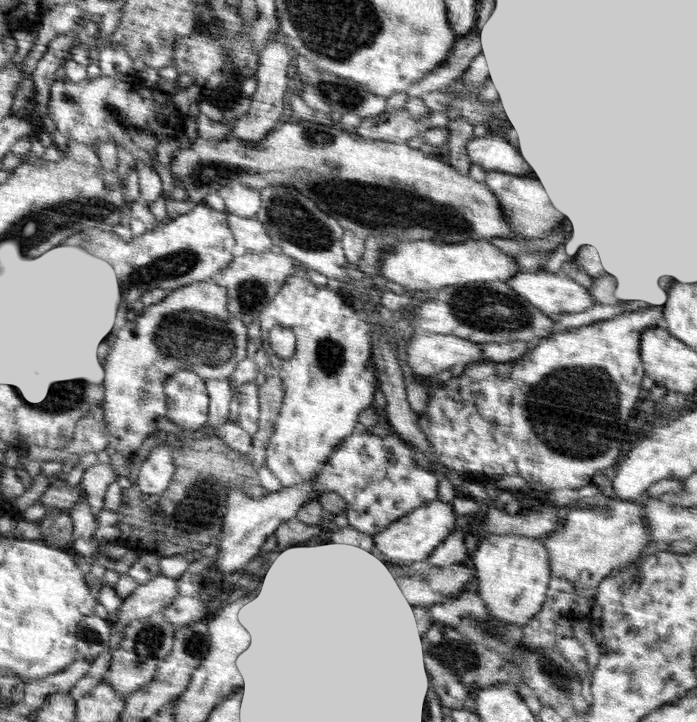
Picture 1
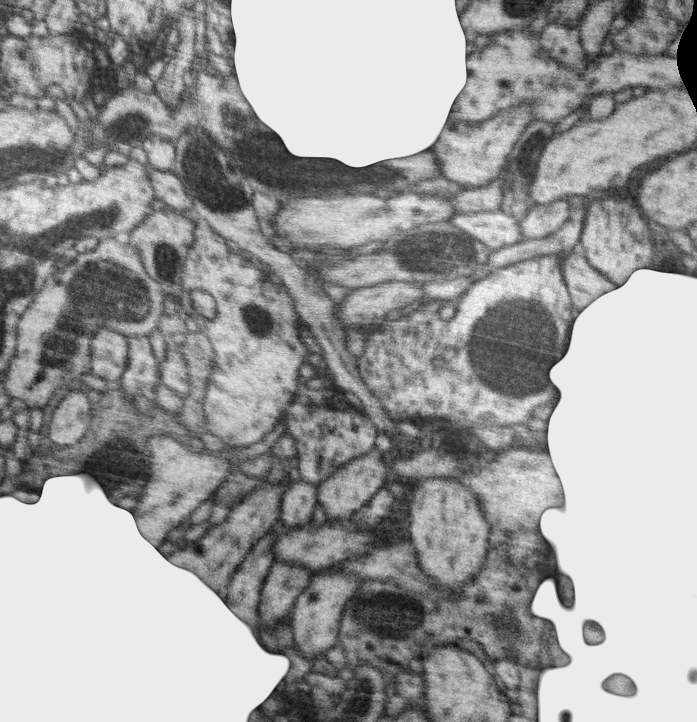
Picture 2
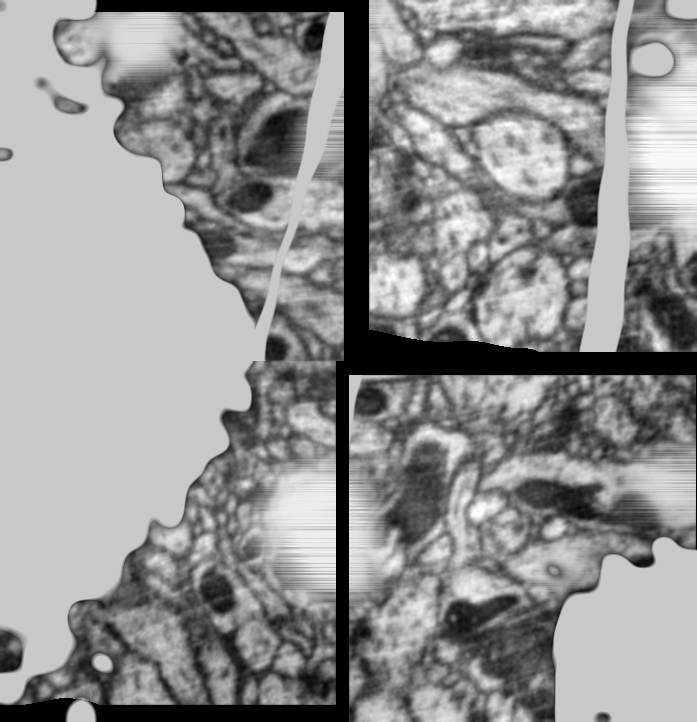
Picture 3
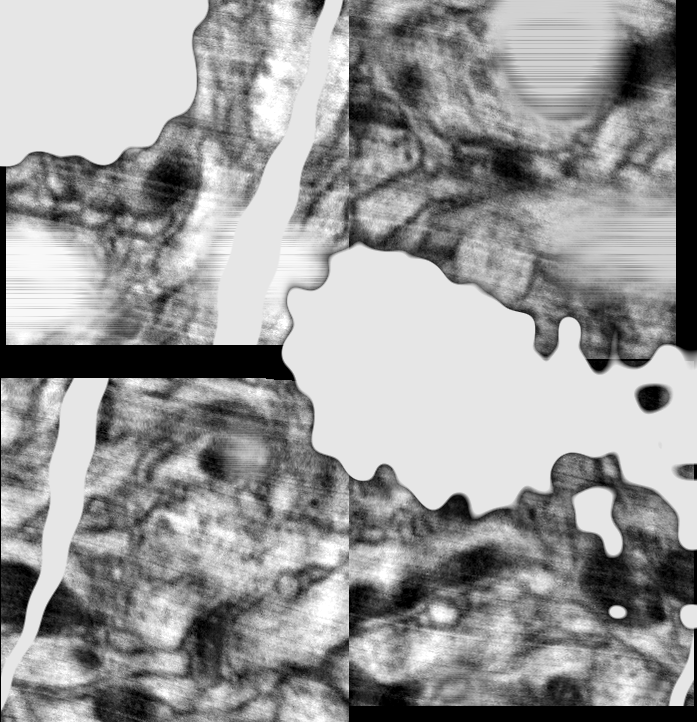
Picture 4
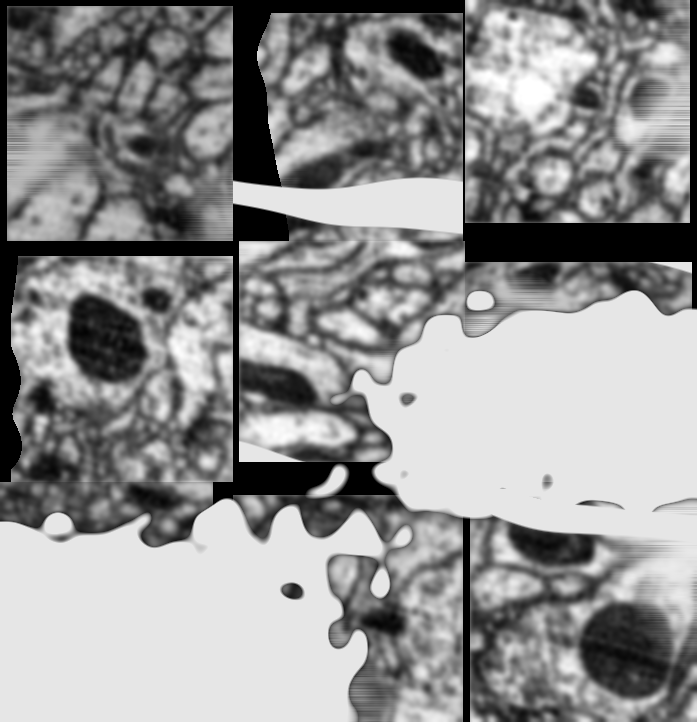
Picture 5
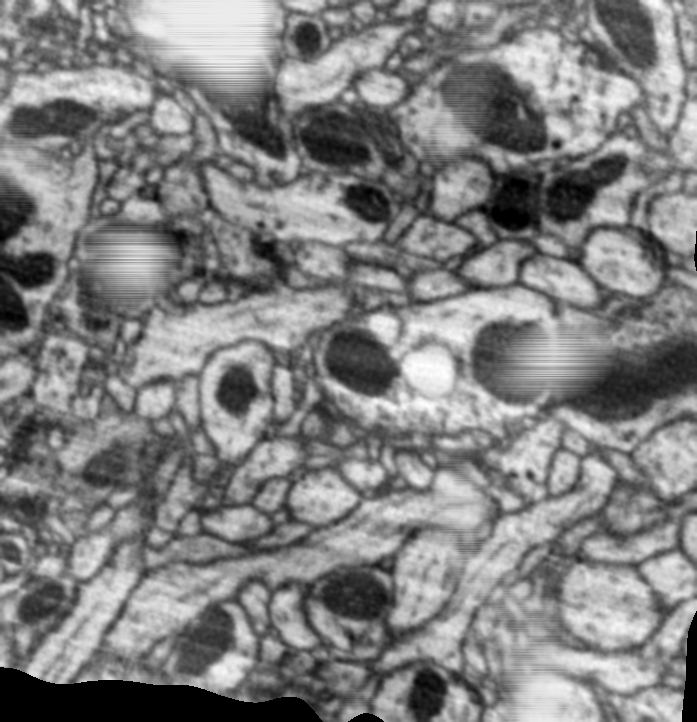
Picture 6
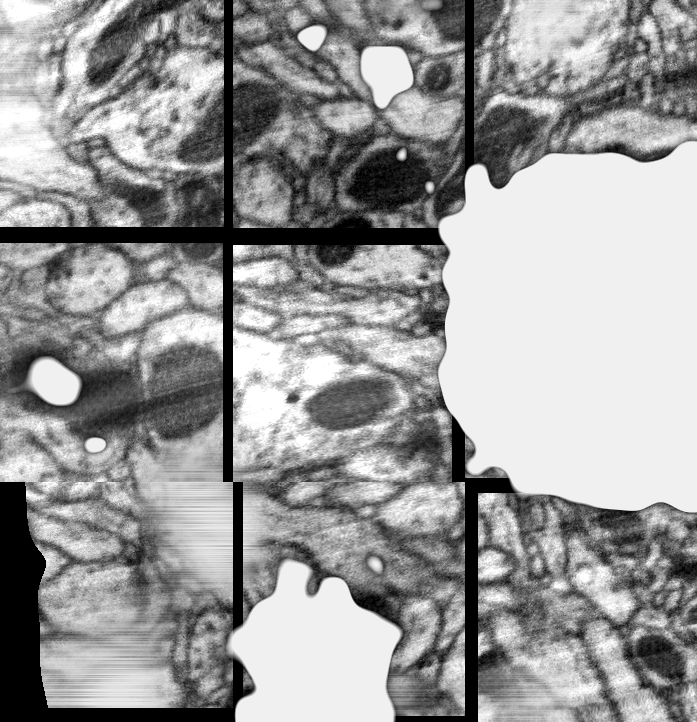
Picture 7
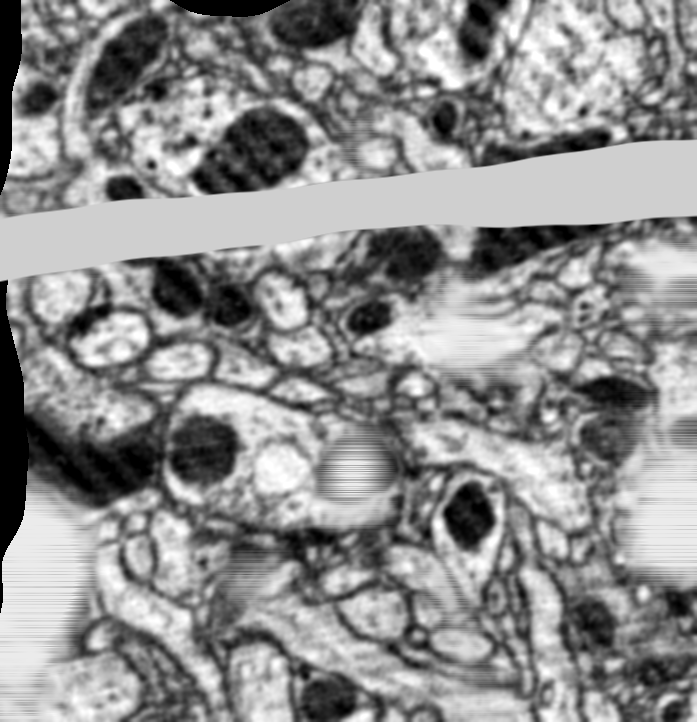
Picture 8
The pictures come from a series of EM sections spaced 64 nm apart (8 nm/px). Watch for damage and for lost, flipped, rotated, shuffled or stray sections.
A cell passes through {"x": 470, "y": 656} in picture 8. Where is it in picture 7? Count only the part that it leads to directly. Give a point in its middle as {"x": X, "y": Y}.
{"x": 482, "y": 565}

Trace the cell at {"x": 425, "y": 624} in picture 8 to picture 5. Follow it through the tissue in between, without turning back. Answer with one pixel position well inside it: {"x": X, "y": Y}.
{"x": 168, "y": 48}

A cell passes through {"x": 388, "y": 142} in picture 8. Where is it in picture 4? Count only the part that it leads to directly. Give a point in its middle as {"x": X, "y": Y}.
{"x": 112, "y": 543}

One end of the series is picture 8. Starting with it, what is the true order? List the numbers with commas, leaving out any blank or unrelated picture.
8, 6, 7, 3, 4, 2, 1, 5

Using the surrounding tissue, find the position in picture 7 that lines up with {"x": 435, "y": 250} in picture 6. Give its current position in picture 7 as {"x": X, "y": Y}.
{"x": 273, "y": 287}

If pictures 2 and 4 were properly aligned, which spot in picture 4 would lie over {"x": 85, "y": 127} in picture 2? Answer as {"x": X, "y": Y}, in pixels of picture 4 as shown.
{"x": 437, "y": 560}

